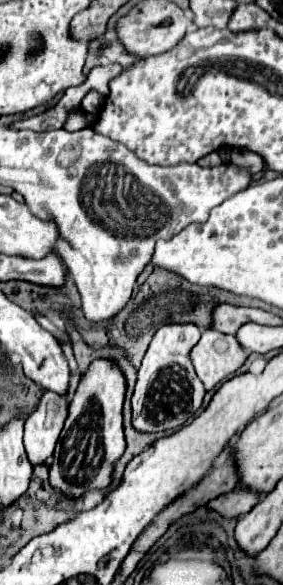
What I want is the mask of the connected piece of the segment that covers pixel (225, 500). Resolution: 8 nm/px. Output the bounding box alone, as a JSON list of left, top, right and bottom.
[208,489,258,519]

